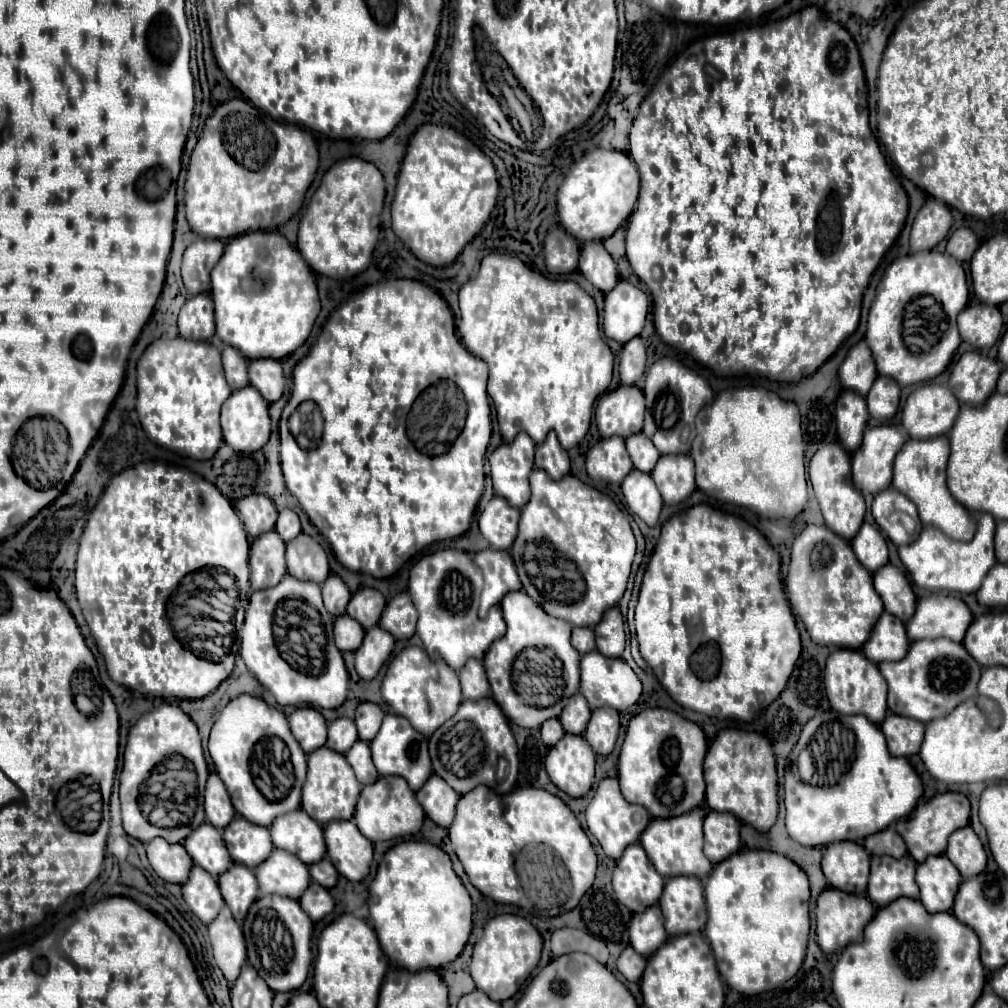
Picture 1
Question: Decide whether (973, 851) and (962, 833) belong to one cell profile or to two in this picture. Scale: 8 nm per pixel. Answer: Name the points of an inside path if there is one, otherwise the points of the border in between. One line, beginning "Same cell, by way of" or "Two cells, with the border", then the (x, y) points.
Same cell, by way of (970, 835)

